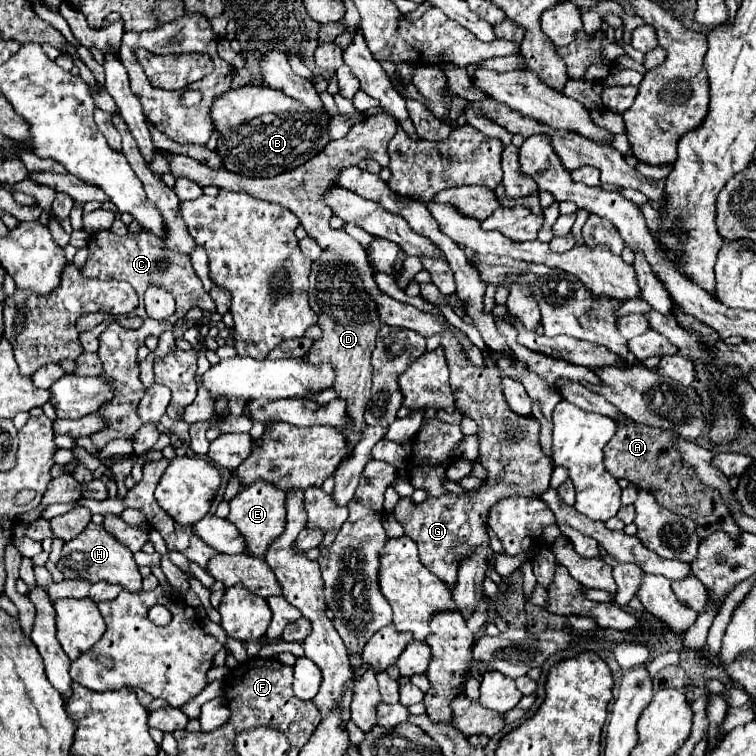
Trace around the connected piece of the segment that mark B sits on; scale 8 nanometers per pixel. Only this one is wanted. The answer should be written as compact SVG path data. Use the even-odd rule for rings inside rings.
M246 85L220 95L212 107L212 119L216 131L220 131L222 135L218 143L218 155L222 157L228 171L238 171L240 175L278 175L282 171L290 171L318 155L318 151L322 151L330 143L330 115L326 113L326 109L322 117L322 113L310 111L296 99L284 95L280 89L272 89L266 85Z

